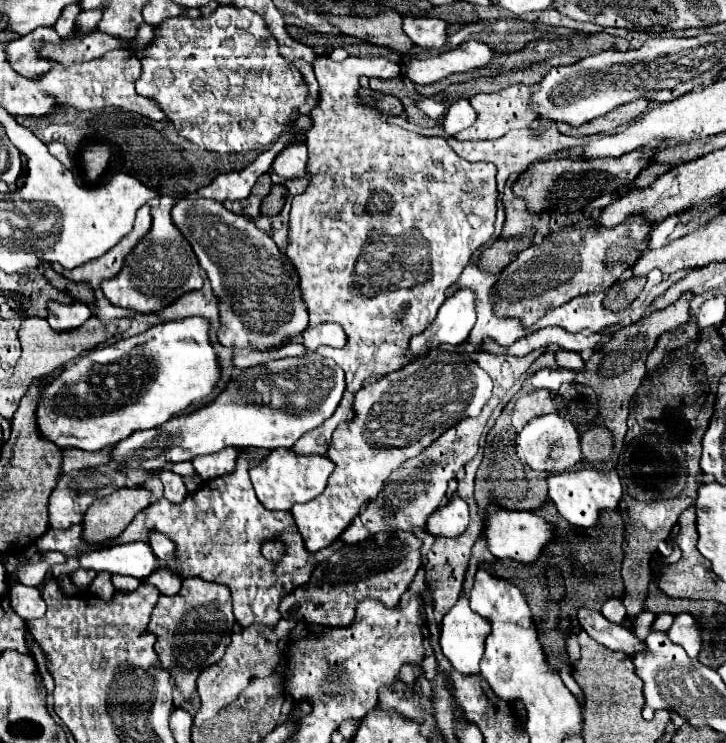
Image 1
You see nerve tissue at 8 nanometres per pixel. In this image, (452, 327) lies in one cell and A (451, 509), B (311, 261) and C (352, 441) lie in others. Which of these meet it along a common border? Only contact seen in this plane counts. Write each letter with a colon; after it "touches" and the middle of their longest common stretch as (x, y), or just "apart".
A: apart
B: touches (422, 332)
C: touches (426, 354)

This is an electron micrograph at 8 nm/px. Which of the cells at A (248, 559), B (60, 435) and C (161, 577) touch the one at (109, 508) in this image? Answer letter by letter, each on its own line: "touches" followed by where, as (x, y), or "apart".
A: touches (127, 525)
B: apart
C: apart

